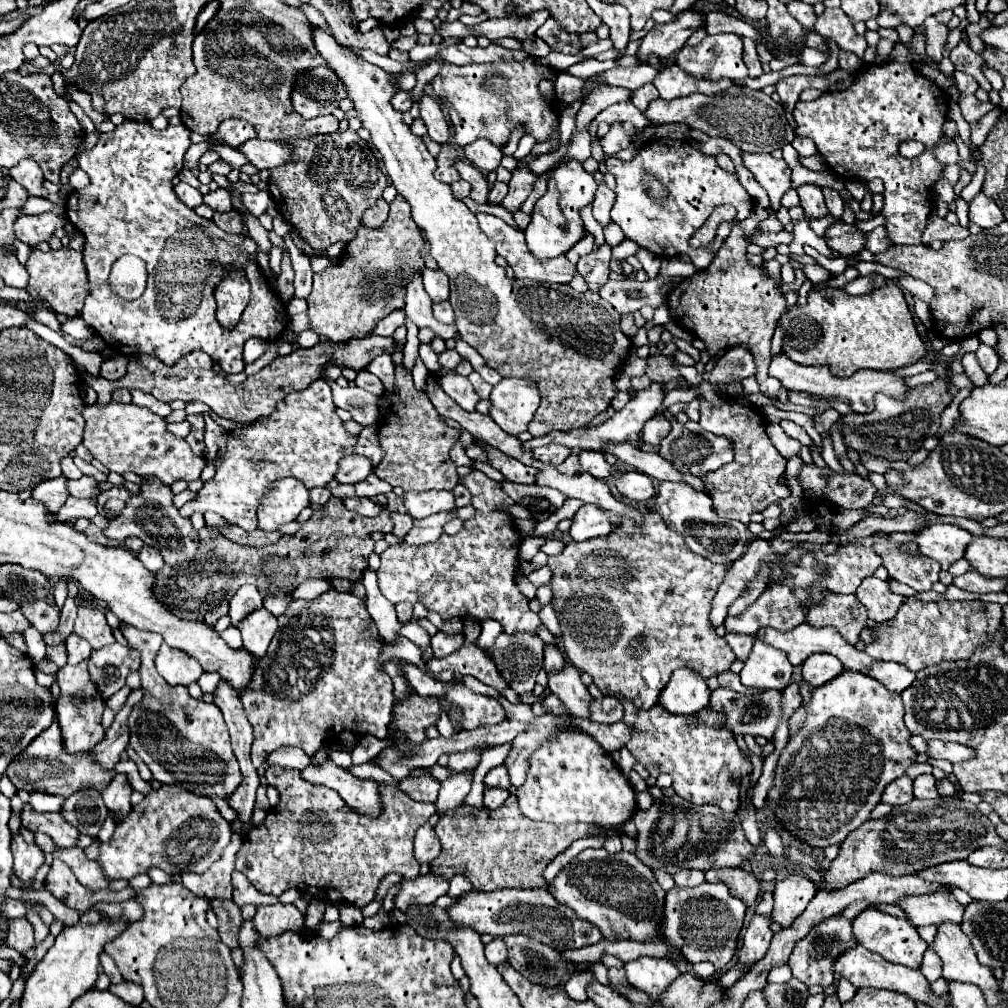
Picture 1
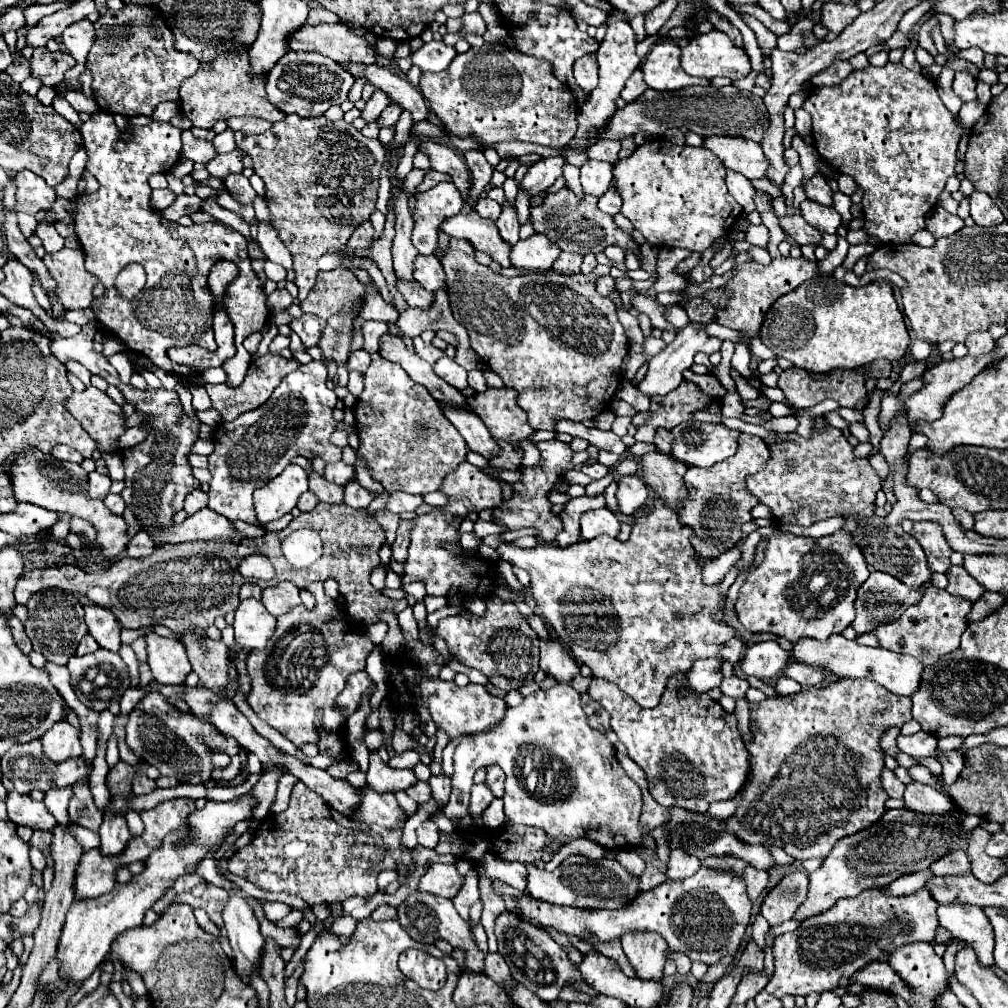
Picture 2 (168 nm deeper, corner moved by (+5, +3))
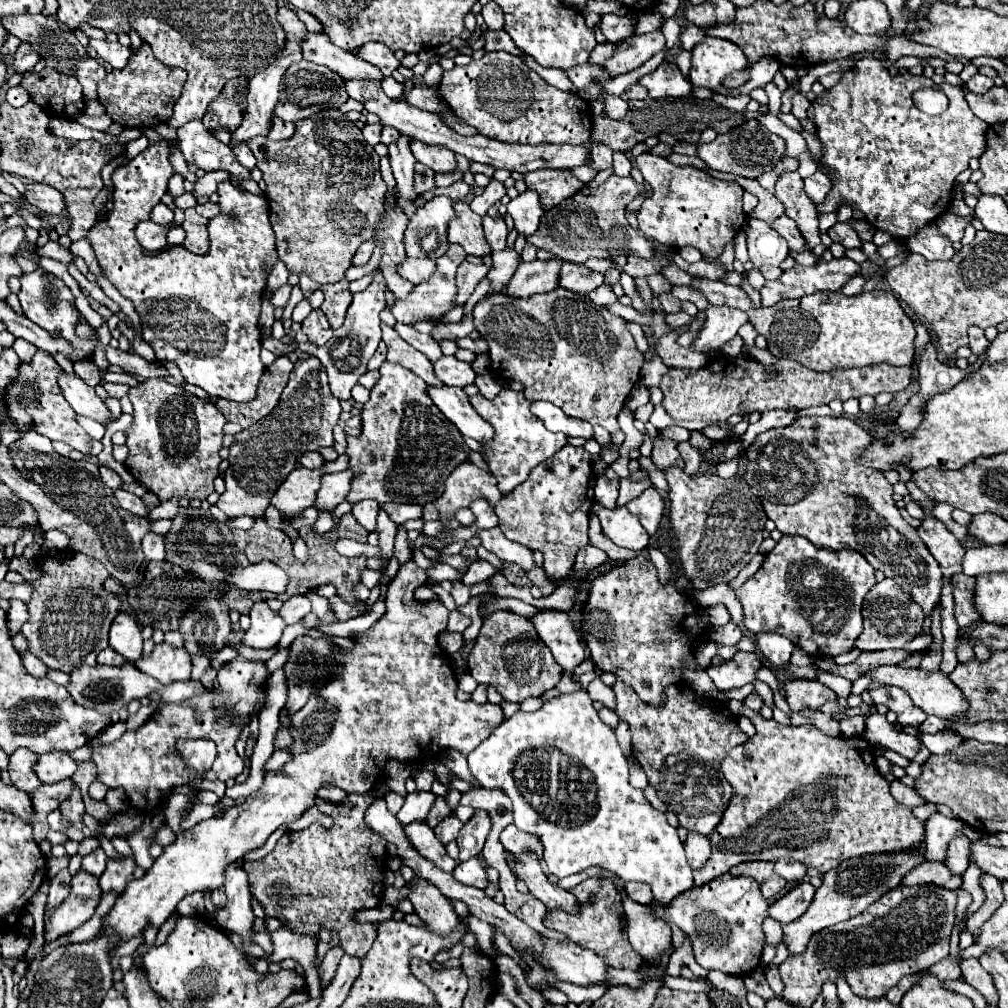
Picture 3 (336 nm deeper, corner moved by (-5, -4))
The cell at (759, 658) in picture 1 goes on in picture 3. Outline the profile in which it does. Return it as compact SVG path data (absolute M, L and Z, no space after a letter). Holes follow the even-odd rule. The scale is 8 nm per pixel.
M757 634L755 636L755 644L761 650L761 656L771 664L773 670L779 670L779 666L787 666L791 652L793 652L793 642L779 636L779 634Z

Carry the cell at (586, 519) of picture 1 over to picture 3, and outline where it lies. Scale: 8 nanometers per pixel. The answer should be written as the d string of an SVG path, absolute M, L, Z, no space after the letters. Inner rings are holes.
M593 504L591 512L599 516L603 534L617 546L629 548L635 552L647 548L649 534L643 530L639 518L635 518L635 514L627 510L627 506L619 506L615 510L603 510L601 506Z

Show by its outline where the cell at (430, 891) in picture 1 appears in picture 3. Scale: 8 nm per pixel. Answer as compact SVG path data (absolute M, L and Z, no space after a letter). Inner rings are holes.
M471 858L467 862L457 864L453 874L455 874L455 880L459 880L459 882L463 882L467 886L475 886L475 888L481 888L481 890L485 890L489 886L487 872L483 870L483 866L481 866L481 862L477 858Z

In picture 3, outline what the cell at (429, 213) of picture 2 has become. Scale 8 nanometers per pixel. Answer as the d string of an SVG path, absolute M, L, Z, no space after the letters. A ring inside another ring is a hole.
M437 196L431 202L425 202L407 224L403 244L409 258L429 258L437 260L447 252L447 222L451 220L453 200Z

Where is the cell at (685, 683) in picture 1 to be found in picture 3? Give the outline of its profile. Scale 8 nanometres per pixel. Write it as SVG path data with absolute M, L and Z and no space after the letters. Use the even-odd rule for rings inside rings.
M737 652L733 660L709 666L707 674L711 676L717 690L741 688L757 680L757 670L763 666L763 660L755 652Z

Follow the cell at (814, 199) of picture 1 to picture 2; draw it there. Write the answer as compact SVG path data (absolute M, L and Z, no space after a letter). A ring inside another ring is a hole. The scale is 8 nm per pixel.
M805 199L799 205L799 209L801 209L801 217L823 233L835 233L837 227L841 225L841 215L833 207L825 207L825 205L819 205L817 201Z

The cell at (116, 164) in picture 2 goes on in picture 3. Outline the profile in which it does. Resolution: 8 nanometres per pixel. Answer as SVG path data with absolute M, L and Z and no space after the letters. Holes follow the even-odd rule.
M167 140L153 144L127 166L113 172L113 210L107 214L107 220L95 222L87 238L109 282L121 296L129 298L139 312L143 338L153 346L157 358L161 362L173 360L189 384L203 388L213 398L251 402L265 370L259 360L259 312L267 282L263 260L277 260L267 198L225 180L219 186L219 206L223 214L209 220L209 254L197 256L181 246L173 246L159 256L145 256L139 242L135 242L135 226L149 218L159 196L167 192L167 180L173 176L169 164L171 146L177 146L177 142ZM227 214L237 214L237 218L233 220ZM199 308L219 322L199 318Z

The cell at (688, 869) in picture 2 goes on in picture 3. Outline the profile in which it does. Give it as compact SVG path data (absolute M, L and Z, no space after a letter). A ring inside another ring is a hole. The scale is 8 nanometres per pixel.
M689 832L687 834L687 840L685 840L685 852L687 852L689 866L693 870L697 870L699 866L703 866L703 862L711 854L709 836L703 836L703 834L697 834L697 832Z

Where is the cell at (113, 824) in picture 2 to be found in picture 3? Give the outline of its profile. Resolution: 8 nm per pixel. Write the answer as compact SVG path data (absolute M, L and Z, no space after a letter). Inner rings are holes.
M121 858L121 860L109 860L107 870L99 878L99 886L103 892L115 892L123 894L127 884L133 880L133 868L135 860L133 858Z

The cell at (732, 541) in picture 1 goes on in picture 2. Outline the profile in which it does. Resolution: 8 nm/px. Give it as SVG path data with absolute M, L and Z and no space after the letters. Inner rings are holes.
M659 451L645 453L641 457L641 473L643 473L645 483L675 513L681 511L689 495L685 481L683 481L685 471L687 471L685 465L675 463L671 455L663 455Z

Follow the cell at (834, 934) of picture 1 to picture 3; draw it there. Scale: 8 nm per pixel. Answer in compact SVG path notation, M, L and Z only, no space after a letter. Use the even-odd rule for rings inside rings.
M899 884L853 920L835 924L813 936L805 956L787 958L779 966L785 984L785 1002L811 1006L823 982L835 982L839 976L847 978L857 996L881 998L889 988L897 986L903 976L923 972L949 954L949 936L957 916L955 906L957 894L947 888L933 884Z

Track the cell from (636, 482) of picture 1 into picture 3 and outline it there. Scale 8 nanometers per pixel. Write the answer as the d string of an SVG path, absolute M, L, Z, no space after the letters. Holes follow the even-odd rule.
M649 488L645 490L639 498L631 500L627 504L627 508L631 510L631 514L635 514L639 520L641 520L641 526L649 532L649 534L655 534L657 528L659 528L659 522L663 518L663 508L665 508L665 502L661 498L661 494L655 490L655 488Z

